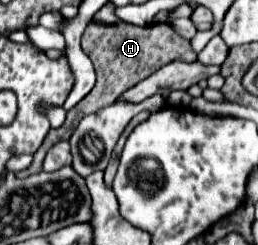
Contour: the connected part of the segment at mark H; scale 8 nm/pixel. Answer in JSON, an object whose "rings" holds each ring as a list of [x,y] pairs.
{"rings":[[[116,23],[112,27],[92,25],[82,35],[82,49],[84,49],[84,53],[94,63],[94,69],[96,69],[96,87],[84,97],[84,101],[80,101],[74,109],[68,111],[68,117],[66,117],[66,121],[64,121],[62,127],[50,129],[50,133],[46,135],[46,139],[40,145],[40,149],[34,153],[32,165],[28,169],[16,173],[18,177],[28,177],[32,173],[38,173],[42,169],[42,161],[44,161],[46,151],[54,143],[64,141],[64,139],[70,139],[74,127],[78,125],[78,121],[84,115],[96,113],[104,105],[114,103],[124,91],[128,91],[130,87],[134,87],[136,83],[140,83],[148,75],[152,75],[162,65],[166,65],[166,63],[170,63],[174,59],[184,59],[184,61],[194,61],[196,59],[194,51],[182,51],[182,37],[176,35],[168,27],[168,23],[152,23],[148,27],[136,27],[136,25],[128,25],[128,23]]]}

